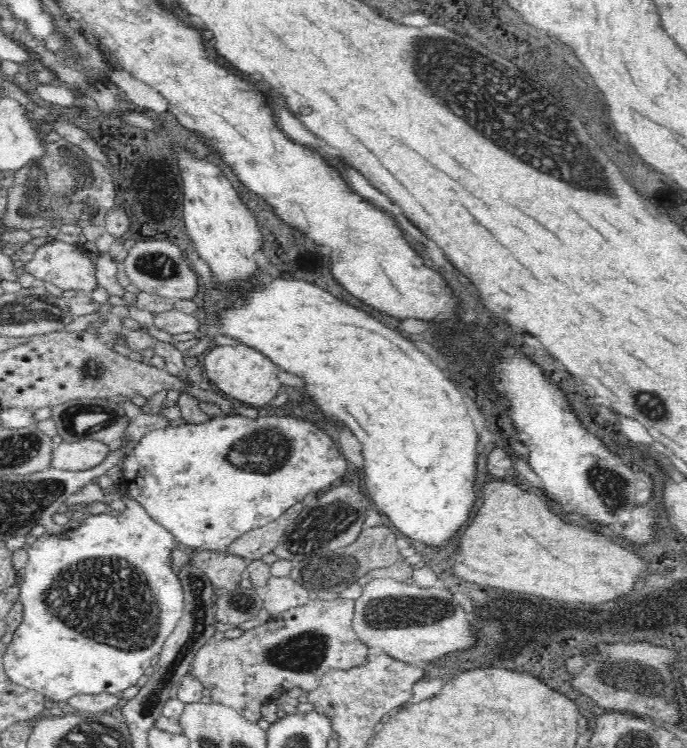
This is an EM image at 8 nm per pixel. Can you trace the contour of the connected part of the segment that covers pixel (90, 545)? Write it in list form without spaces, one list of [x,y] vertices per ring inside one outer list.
[[[124,496],[121,500],[126,509],[123,513],[112,512],[110,509],[100,514],[86,515],[80,520],[76,528],[65,527],[64,532],[51,534],[45,532],[34,540],[27,549],[28,560],[24,568],[21,568],[16,583],[20,588],[18,601],[22,605],[22,617],[18,626],[14,628],[12,639],[7,645],[3,656],[4,674],[14,684],[25,689],[31,689],[36,694],[48,696],[52,700],[66,701],[74,694],[82,692],[108,692],[119,696],[119,693],[136,683],[137,679],[144,674],[144,670],[150,666],[152,658],[160,652],[164,638],[172,632],[176,620],[180,619],[183,610],[182,585],[176,577],[176,573],[170,568],[172,565],[171,551],[178,547],[183,548],[177,540],[159,522],[156,522],[147,510],[133,498]]]

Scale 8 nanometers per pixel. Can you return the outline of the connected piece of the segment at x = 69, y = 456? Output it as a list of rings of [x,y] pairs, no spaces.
[[[84,438],[78,442],[64,441],[53,449],[51,465],[70,471],[96,468],[109,458],[113,449],[114,445],[104,444],[101,440]]]

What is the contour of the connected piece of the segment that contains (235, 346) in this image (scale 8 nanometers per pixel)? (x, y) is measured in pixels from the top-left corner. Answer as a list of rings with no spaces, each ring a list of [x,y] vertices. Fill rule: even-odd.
[[[240,342],[220,343],[207,350],[200,358],[199,369],[204,369],[206,376],[226,395],[247,403],[253,407],[264,407],[270,404],[281,390],[276,376],[280,368],[262,351]]]

